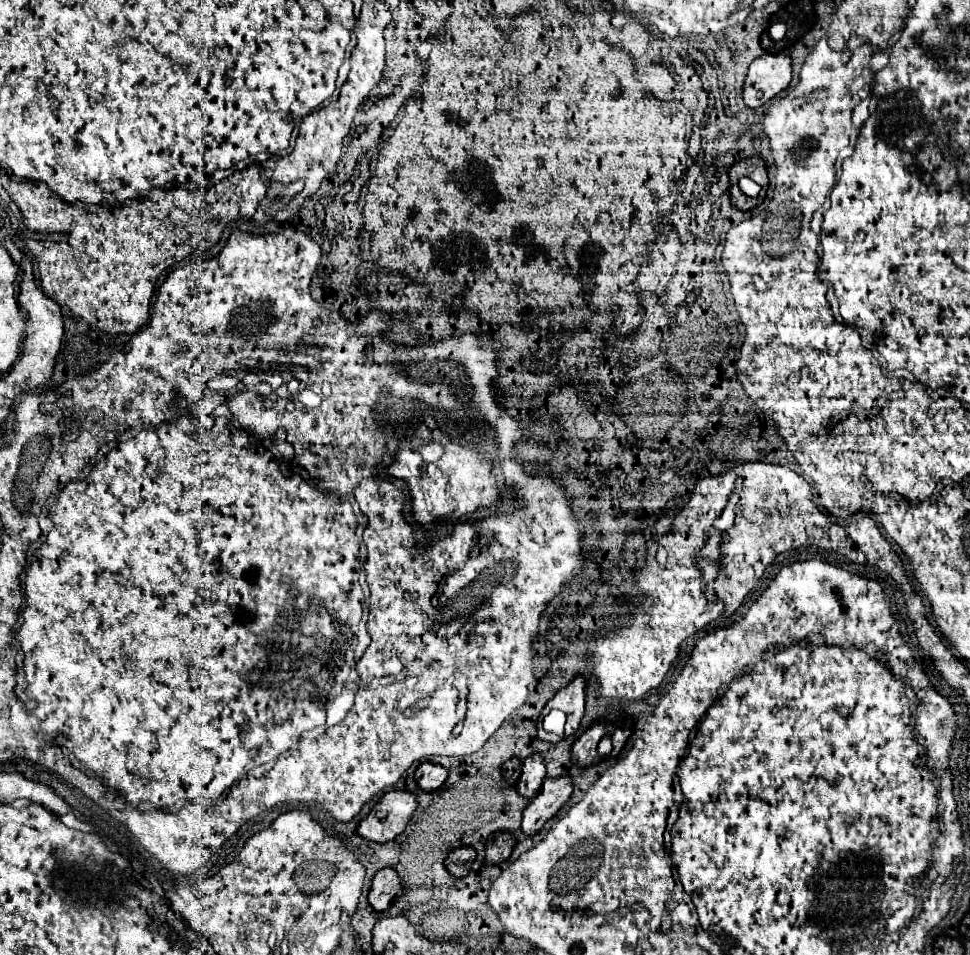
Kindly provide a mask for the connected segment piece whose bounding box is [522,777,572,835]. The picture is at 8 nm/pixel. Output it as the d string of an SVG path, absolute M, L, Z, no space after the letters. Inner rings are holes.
M556 777L546 779L540 793L528 803L522 816L522 829L526 835L534 835L543 828L548 819L552 819L562 805L572 795L572 779Z

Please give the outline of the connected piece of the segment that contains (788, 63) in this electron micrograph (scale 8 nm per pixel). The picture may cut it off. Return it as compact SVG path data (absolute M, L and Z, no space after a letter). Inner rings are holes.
M762 55L752 61L746 83L744 103L752 109L764 105L792 81L792 57L790 55Z

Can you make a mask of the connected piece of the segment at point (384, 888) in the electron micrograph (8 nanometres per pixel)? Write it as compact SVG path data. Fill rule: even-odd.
M390 867L378 871L372 881L372 889L368 893L368 901L374 907L374 911L386 911L390 903L400 895L402 895L402 885L398 873Z

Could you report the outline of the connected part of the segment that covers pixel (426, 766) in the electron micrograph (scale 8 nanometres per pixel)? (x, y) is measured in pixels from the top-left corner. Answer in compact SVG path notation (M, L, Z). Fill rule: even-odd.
M422 763L416 769L416 775L414 777L416 777L416 783L424 791L434 791L434 789L438 789L446 781L448 771L442 765L436 765L436 763Z

